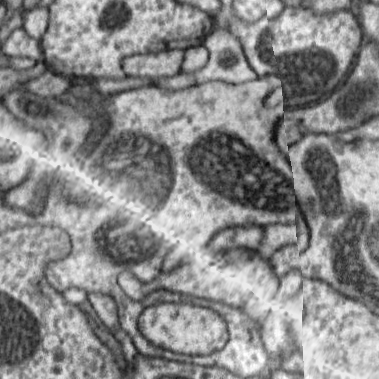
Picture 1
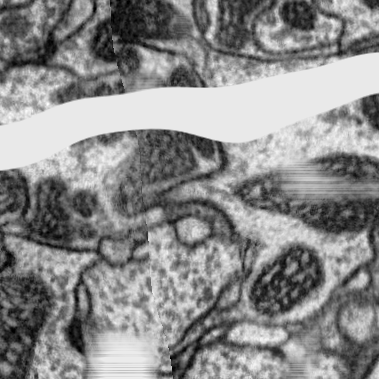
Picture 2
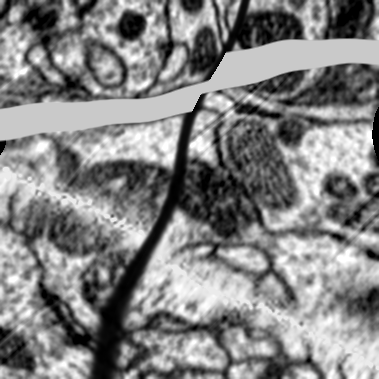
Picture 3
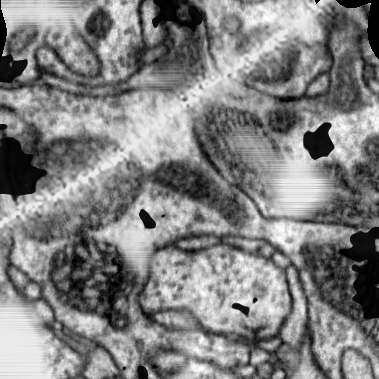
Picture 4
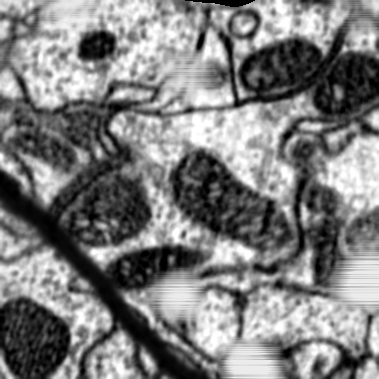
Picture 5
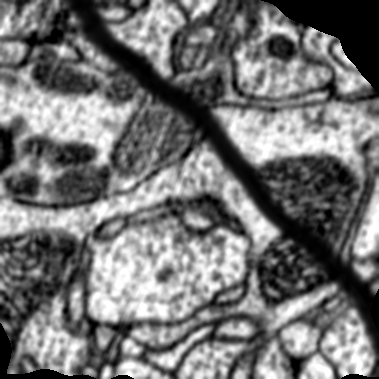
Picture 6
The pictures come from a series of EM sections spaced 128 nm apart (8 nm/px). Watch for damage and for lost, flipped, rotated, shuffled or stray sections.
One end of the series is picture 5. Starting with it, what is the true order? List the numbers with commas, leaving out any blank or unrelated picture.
5, 1, 3, 4, 6, 2

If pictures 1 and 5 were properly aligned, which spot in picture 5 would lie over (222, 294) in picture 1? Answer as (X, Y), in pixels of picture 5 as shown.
(204, 340)

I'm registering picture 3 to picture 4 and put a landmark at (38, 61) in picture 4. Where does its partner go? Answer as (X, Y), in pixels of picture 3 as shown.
(54, 66)

